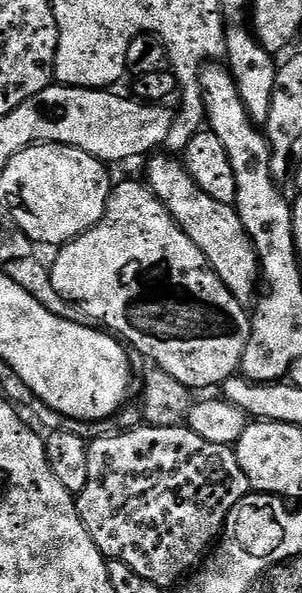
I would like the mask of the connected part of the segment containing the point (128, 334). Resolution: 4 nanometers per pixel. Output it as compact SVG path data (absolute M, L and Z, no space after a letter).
M117 181L112 187L111 196L108 197L102 220L98 220L98 224L87 230L85 234L79 234L73 242L66 242L59 247L57 260L53 262L50 271L54 288L66 301L77 305L93 323L99 324L105 331L111 332L115 337L127 343L129 347L142 352L153 367L164 370L170 376L174 376L174 380L178 380L193 391L199 392L207 386L219 387L227 378L233 377L239 371L240 361L246 352L246 344L250 340L252 331L252 319L245 303L237 300L230 292L230 288L222 284L222 280L208 265L206 256L202 256L198 244L194 244L194 240L190 240L190 236L182 232L182 228L170 216L168 209L156 199L156 193L149 190L143 181Z

